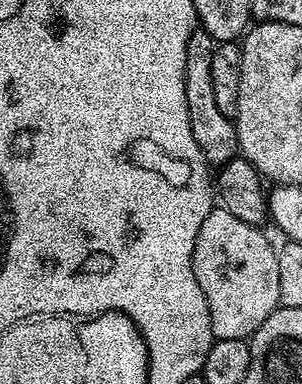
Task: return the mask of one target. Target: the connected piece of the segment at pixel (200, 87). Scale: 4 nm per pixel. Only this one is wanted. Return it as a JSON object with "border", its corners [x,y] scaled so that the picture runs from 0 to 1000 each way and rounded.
{"border":[[[666,70],[646,73],[623,102],[609,164],[609,258],[623,258],[623,320],[636,320],[636,362],[649,362],[649,383],[662,383],[685,432],[732,435],[791,406],[791,396],[788,344],[772,313],[748,305],[728,279],[715,279],[702,240],[702,133],[712,115]]]}

